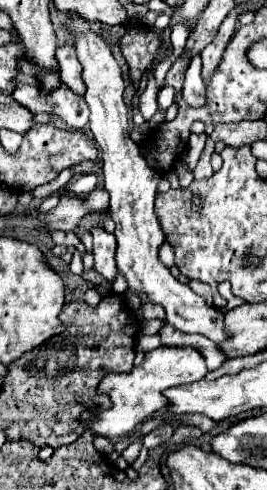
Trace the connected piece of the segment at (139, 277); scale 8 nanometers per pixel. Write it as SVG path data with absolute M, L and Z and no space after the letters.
M68 19L66 29L72 35L72 45L76 49L80 65L84 67L84 99L90 107L90 129L94 141L100 147L100 159L104 163L104 189L110 193L110 217L116 223L114 235L118 241L118 271L126 277L128 291L146 293L152 302L162 305L166 312L166 321L178 331L202 333L214 343L220 343L222 339L226 339L224 315L218 309L208 307L206 301L196 295L188 285L182 285L178 279L174 279L168 267L158 259L158 249L164 243L164 233L154 213L154 197L162 177L146 163L146 159L138 153L138 145L130 139L128 107L122 99L122 69L116 63L108 43L102 39L100 33L94 33L90 29L90 23L86 19Z

